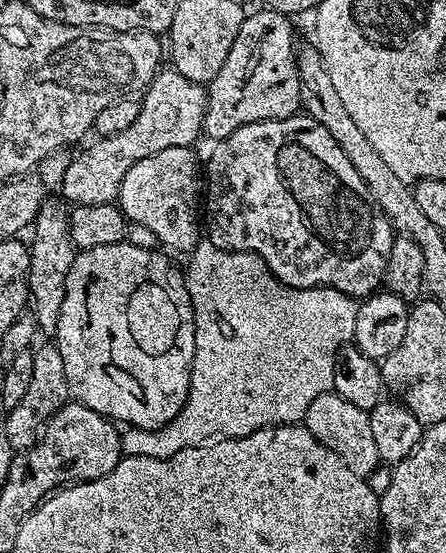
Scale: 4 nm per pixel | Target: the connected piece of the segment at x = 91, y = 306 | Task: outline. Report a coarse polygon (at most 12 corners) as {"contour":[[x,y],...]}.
{"contour":[[81,249],[56,343],[71,397],[161,430],[194,307],[165,251]]}

